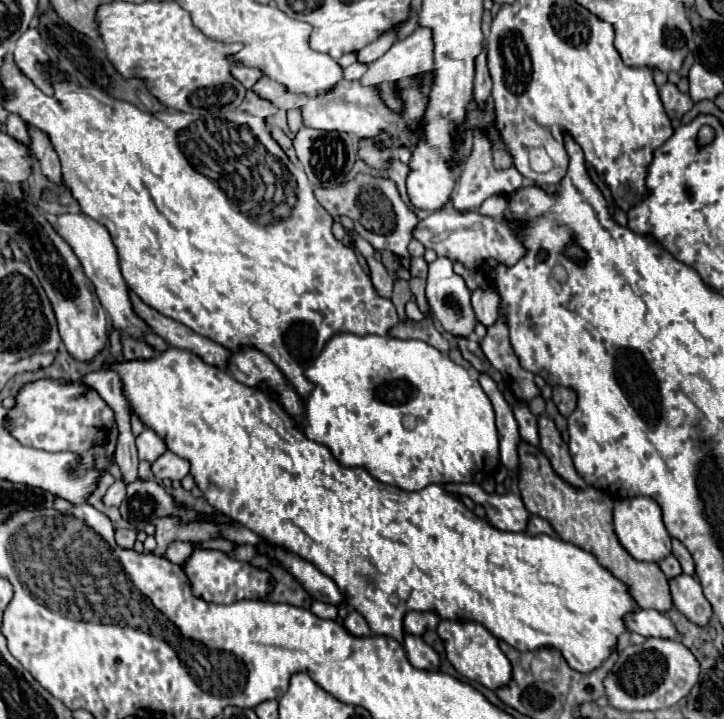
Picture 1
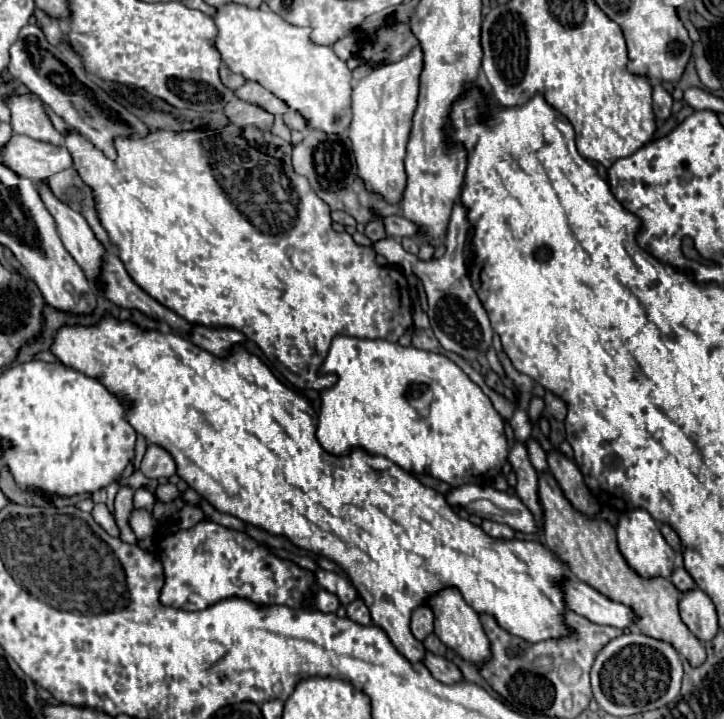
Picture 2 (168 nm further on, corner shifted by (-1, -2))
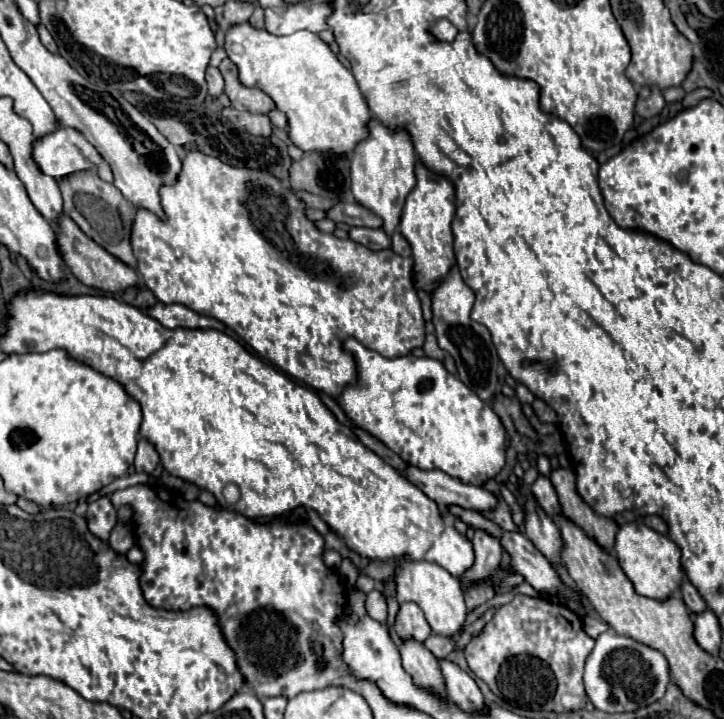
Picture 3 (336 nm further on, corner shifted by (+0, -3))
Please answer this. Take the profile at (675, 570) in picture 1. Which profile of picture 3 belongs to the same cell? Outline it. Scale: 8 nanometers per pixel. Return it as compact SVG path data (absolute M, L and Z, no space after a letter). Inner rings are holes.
M684 579L684 581L682 581L682 585L680 585L680 597L682 597L682 599L684 599L684 603L688 605L688 609L690 609L690 611L694 611L694 613L700 613L700 611L704 611L704 609L706 609L704 599L698 595L696 587L694 587L688 579Z

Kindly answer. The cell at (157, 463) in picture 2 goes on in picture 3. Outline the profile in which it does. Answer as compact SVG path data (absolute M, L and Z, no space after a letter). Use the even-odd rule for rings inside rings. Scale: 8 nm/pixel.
M140 439L138 441L138 453L136 453L136 461L134 461L134 467L138 473L152 473L156 467L160 465L160 457L154 449L154 445L146 439Z

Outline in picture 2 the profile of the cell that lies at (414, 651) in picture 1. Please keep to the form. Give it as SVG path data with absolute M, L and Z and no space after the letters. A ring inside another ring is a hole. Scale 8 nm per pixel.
M427 652L423 664L425 664L425 666L429 668L429 672L431 672L439 682L443 682L443 684L455 684L455 682L461 682L461 680L463 680L461 670L459 670L453 662L445 660L443 656L435 656L435 654Z

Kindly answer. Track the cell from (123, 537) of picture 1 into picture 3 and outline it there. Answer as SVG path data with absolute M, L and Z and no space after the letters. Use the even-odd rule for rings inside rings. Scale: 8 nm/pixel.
M100 497L100 499L96 499L94 503L88 505L86 519L88 519L88 529L92 529L92 533L96 537L100 537L102 541L108 541L110 531L116 525L118 515L116 515L116 509L110 503L110 499Z

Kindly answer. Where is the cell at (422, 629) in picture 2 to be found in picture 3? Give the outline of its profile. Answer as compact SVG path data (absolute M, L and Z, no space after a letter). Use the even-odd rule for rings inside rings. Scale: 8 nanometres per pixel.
M402 603L400 605L400 613L396 617L394 629L400 635L400 639L412 637L416 641L424 641L432 633L422 609L416 603Z

